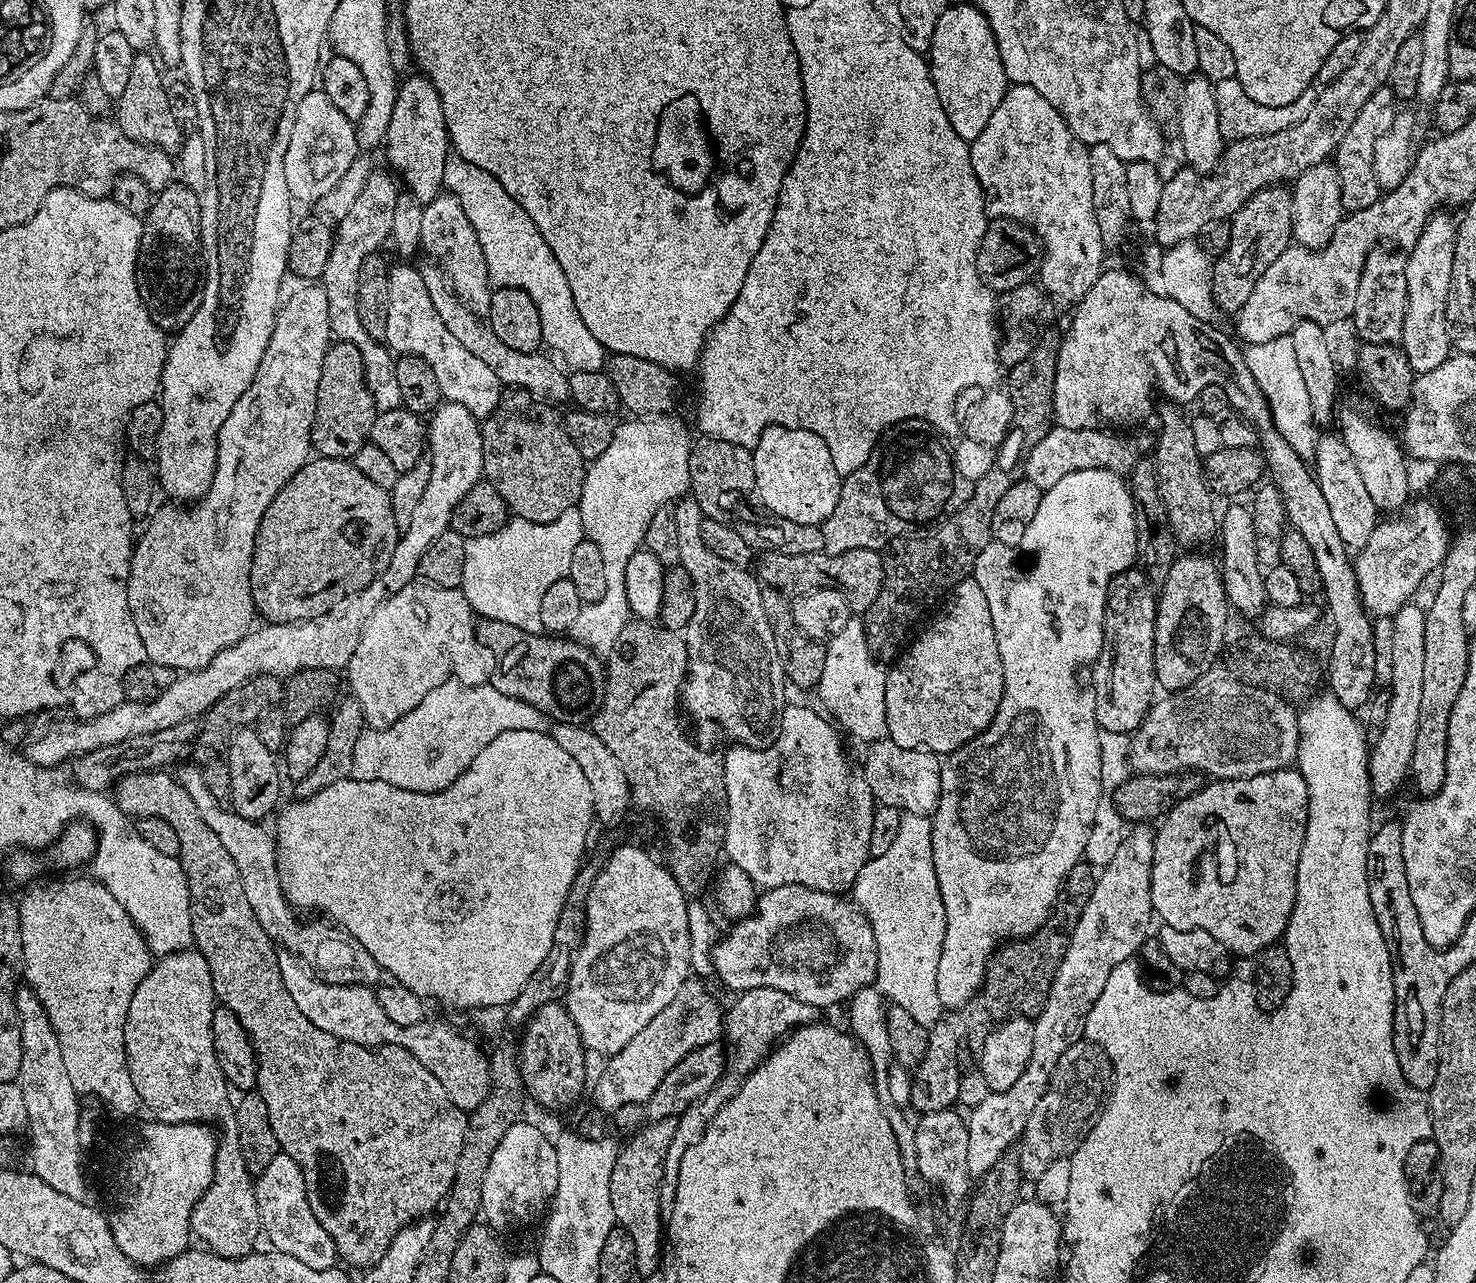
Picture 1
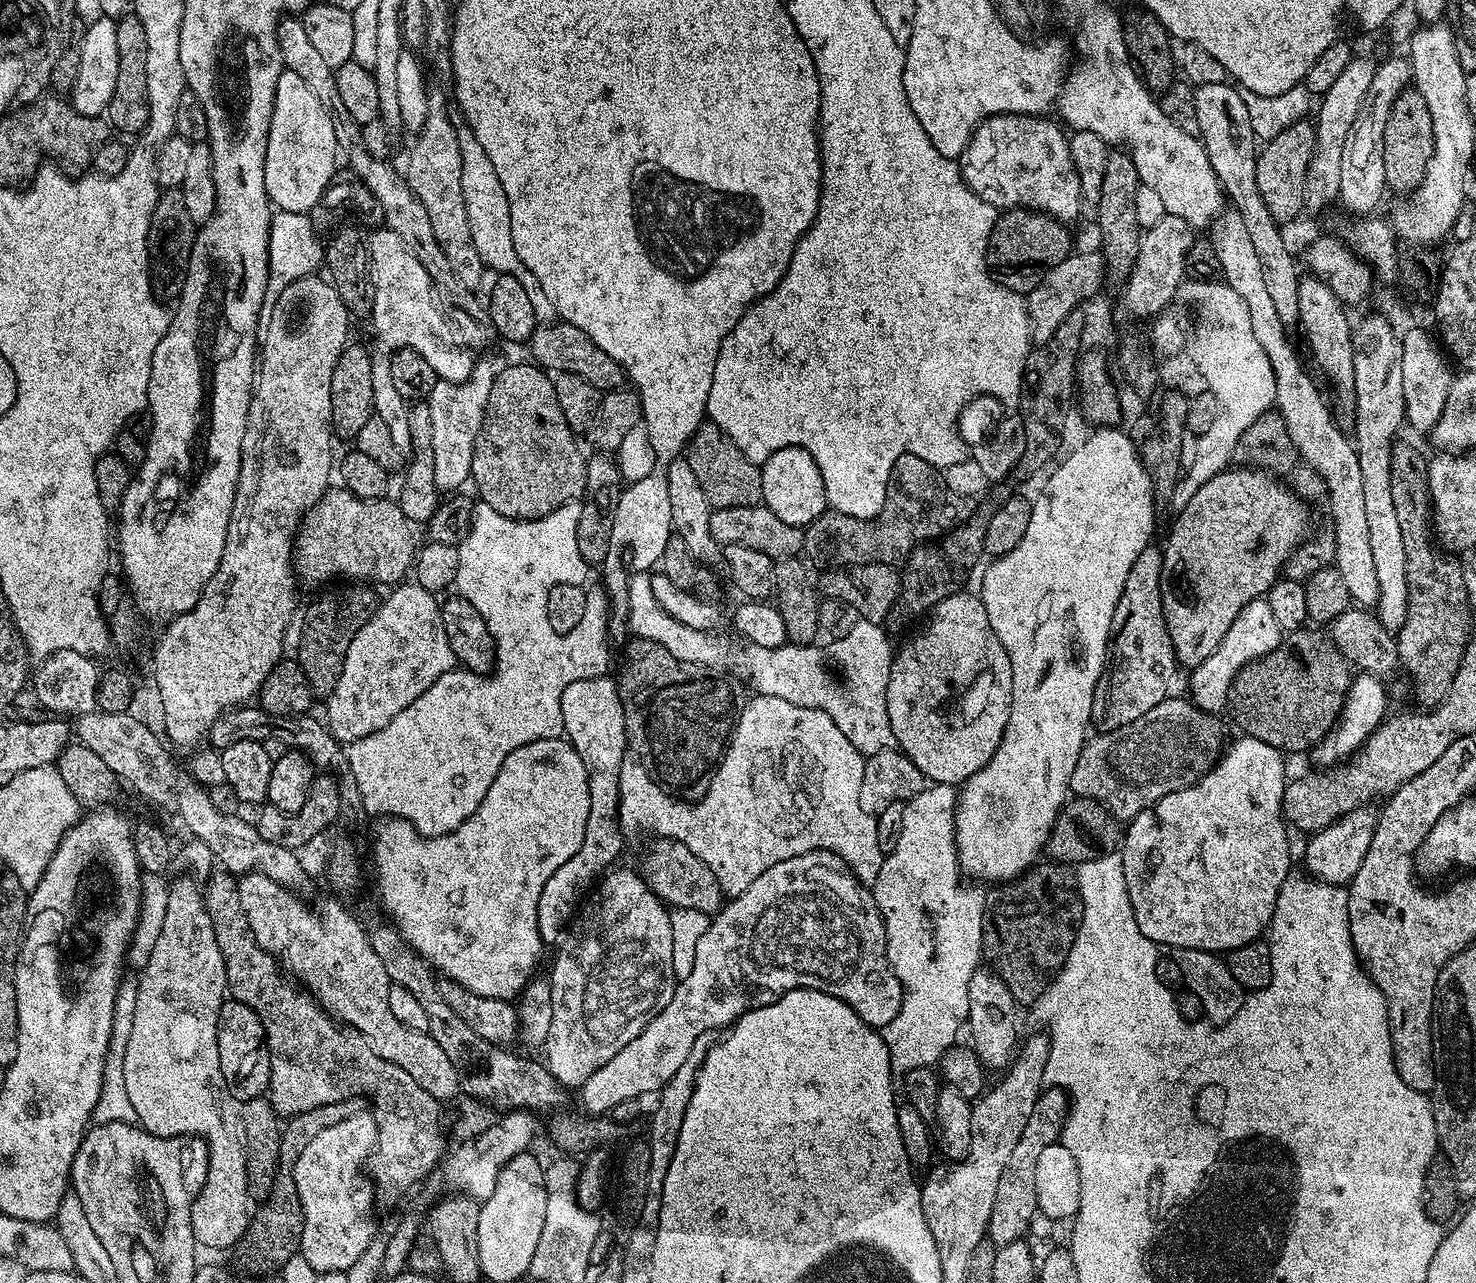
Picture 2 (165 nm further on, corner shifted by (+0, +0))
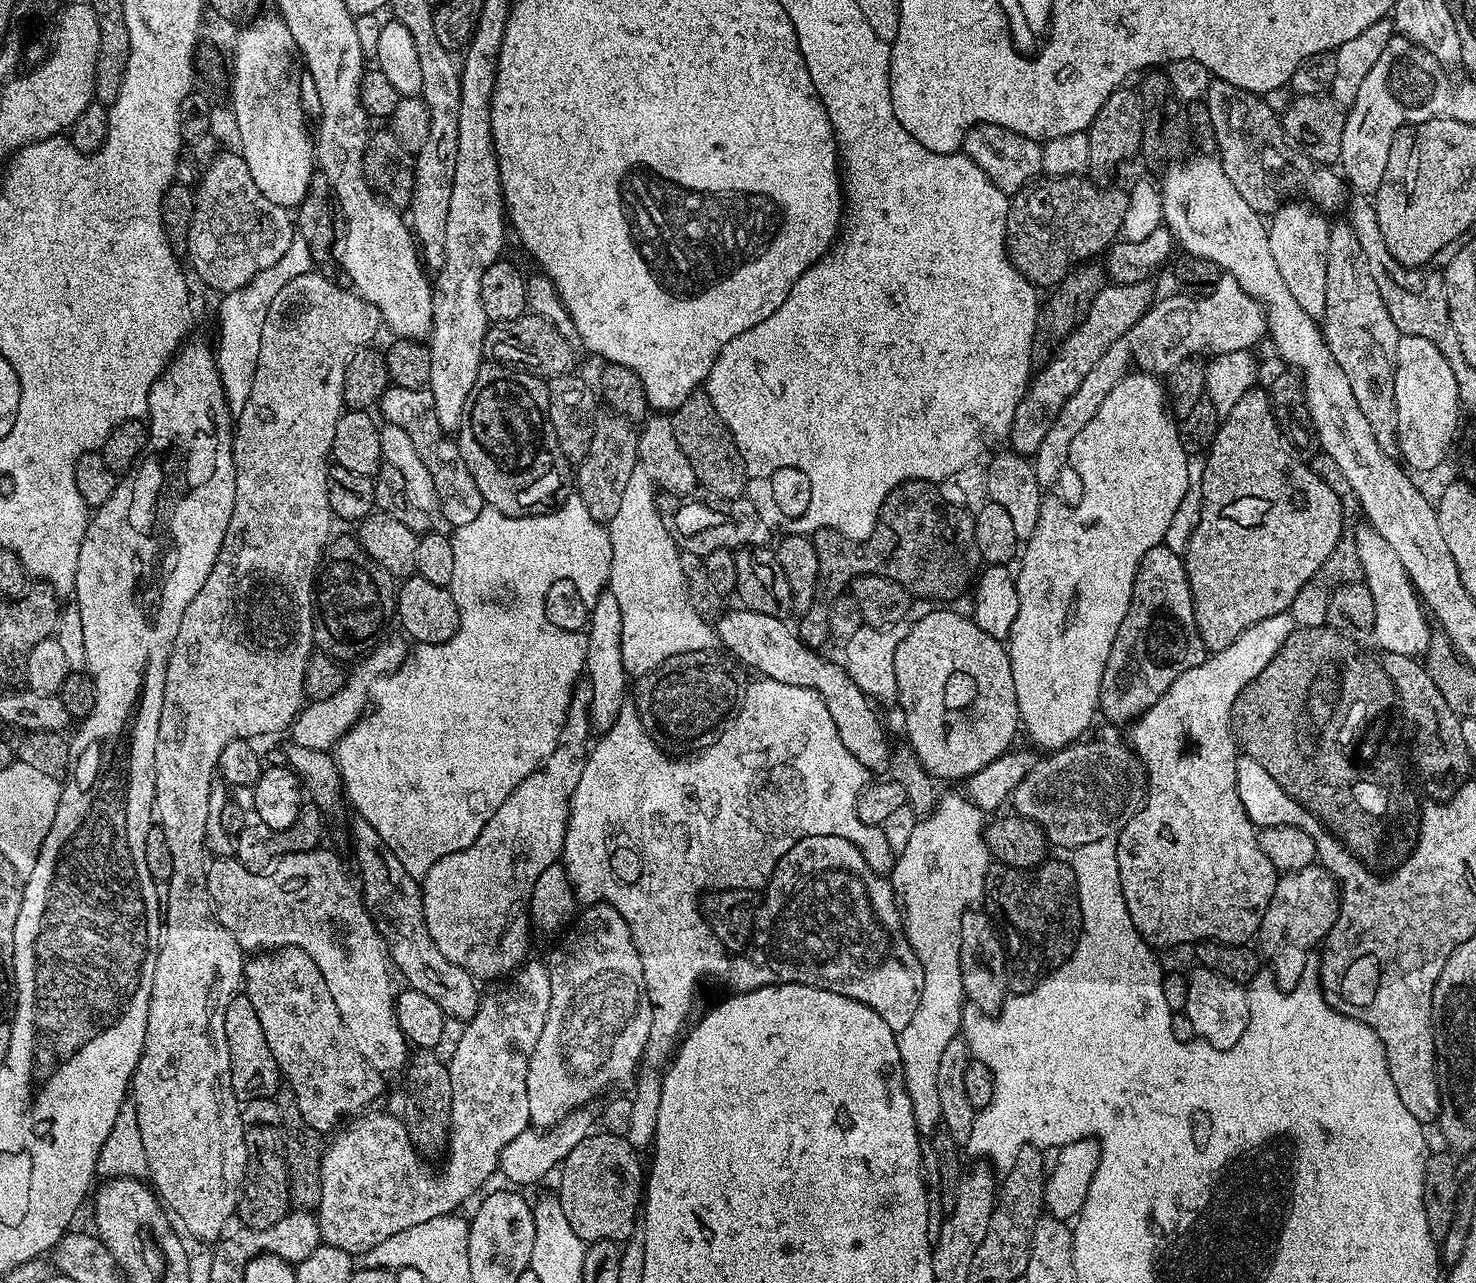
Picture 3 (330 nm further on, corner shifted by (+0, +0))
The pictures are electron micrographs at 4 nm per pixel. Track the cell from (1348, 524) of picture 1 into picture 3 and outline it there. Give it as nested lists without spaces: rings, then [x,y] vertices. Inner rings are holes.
[[[1370,526],[1363,527],[1354,533],[1354,539],[1358,546],[1362,583],[1368,587],[1371,597],[1374,598],[1372,636],[1384,647],[1383,651],[1387,654],[1423,657],[1434,637],[1428,629],[1429,617],[1426,615],[1420,595],[1406,574],[1406,566],[1398,562],[1398,554],[1394,554],[1394,549],[1387,544],[1386,538],[1382,538],[1382,534],[1378,534],[1378,530]]]

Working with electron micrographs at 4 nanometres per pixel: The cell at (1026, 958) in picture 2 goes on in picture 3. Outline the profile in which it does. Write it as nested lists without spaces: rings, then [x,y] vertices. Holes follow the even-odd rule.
[[[1049,859],[1047,862],[1037,864],[1035,868],[1010,868],[1007,864],[999,862],[993,863],[986,874],[986,882],[984,883],[984,899],[986,911],[993,921],[998,925],[999,931],[1002,933],[1004,941],[1004,970],[1008,978],[1008,991],[1012,994],[1029,992],[1045,980],[1046,977],[1052,975],[1052,971],[1061,968],[1069,958],[1072,957],[1072,951],[1076,949],[1076,945],[1080,939],[1082,931],[1082,917],[1080,915],[1080,899],[1078,898],[1078,890],[1076,889],[1076,879],[1074,878],[1074,870],[1071,863],[1060,860]]]

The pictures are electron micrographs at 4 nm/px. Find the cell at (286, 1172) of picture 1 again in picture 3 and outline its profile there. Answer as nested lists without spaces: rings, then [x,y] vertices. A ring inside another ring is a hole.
[[[543,959],[532,960],[520,965],[516,969],[512,980],[505,988],[497,990],[493,996],[488,996],[479,1001],[474,1018],[463,1025],[464,1033],[460,1036],[460,1041],[456,1044],[456,1053],[448,1064],[450,1074],[450,1086],[452,1087],[452,1130],[448,1138],[446,1157],[448,1161],[444,1164],[441,1172],[432,1172],[432,1168],[427,1159],[416,1151],[416,1145],[412,1143],[410,1134],[404,1128],[403,1119],[392,1116],[364,1116],[357,1124],[352,1124],[329,1148],[323,1149],[324,1157],[320,1163],[320,1177],[322,1178],[322,1198],[318,1209],[318,1219],[320,1221],[320,1238],[323,1243],[330,1247],[337,1247],[351,1254],[363,1254],[374,1250],[378,1242],[386,1242],[386,1238],[391,1238],[398,1234],[398,1230],[410,1230],[410,1226],[418,1226],[422,1222],[430,1222],[430,1218],[453,1215],[460,1207],[491,1178],[497,1175],[500,1166],[500,1155],[518,1134],[522,1134],[530,1127],[530,1101],[526,1099],[526,1074],[528,1073],[528,1063],[534,1054],[534,1046],[538,1046],[538,1038],[542,1038],[542,1026],[546,1026],[546,1014],[550,1010],[550,974],[547,963]]]

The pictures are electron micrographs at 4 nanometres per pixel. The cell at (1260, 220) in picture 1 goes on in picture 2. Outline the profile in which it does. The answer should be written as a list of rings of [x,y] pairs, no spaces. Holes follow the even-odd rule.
[[[1307,119],[1294,122],[1294,126],[1286,126],[1286,130],[1282,130],[1282,134],[1278,134],[1278,138],[1267,141],[1259,149],[1256,158],[1258,190],[1270,210],[1270,214],[1281,226],[1287,226],[1300,211],[1305,211],[1306,172],[1315,149],[1316,125]]]

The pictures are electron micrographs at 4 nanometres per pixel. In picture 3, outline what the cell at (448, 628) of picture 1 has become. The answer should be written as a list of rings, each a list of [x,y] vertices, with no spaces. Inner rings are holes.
[[[381,639],[376,647],[359,661],[360,669],[353,676],[351,673],[345,679],[344,688],[338,690],[338,694],[334,694],[334,698],[305,703],[300,710],[300,715],[290,725],[291,743],[310,746],[310,750],[322,750],[323,752],[335,749],[341,738],[360,721],[361,716],[365,715],[370,704],[370,689],[373,680],[398,670],[409,652],[410,648],[407,648],[400,640]]]

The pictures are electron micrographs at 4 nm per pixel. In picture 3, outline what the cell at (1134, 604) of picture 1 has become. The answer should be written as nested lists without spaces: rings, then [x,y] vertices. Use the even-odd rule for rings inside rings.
[[[1162,543],[1142,554],[1128,613],[1122,618],[1122,626],[1118,626],[1110,658],[1104,663],[1098,712],[1112,724],[1127,725],[1135,721],[1174,686],[1174,678],[1186,674],[1186,670],[1198,666],[1210,655],[1198,634],[1183,555],[1168,547]]]

